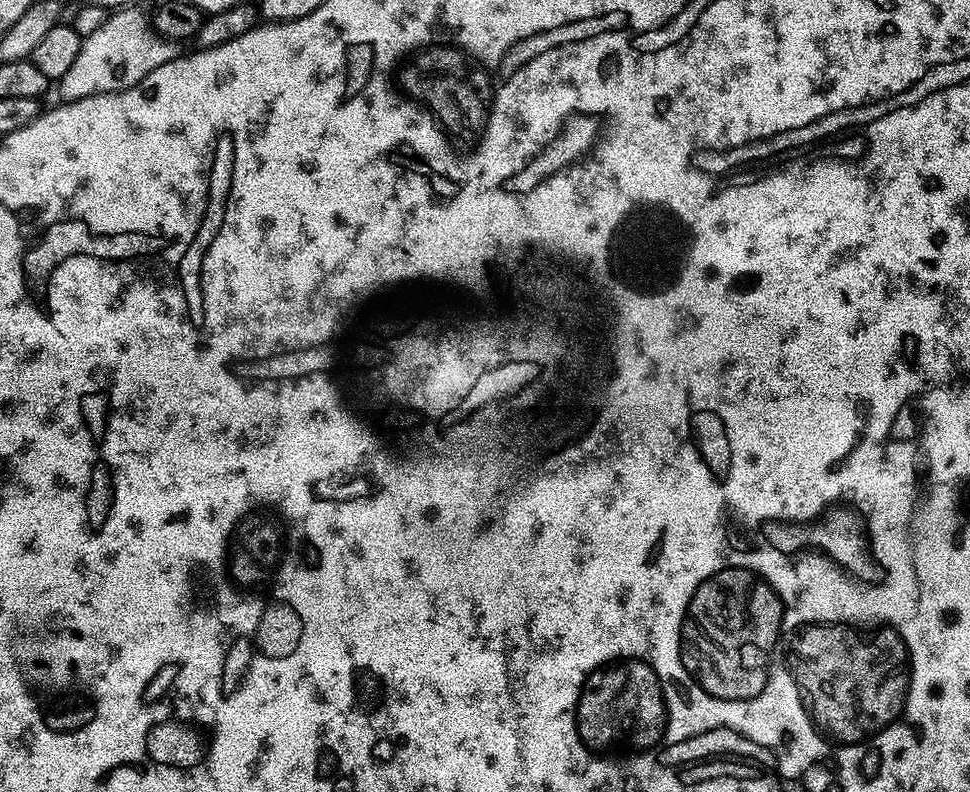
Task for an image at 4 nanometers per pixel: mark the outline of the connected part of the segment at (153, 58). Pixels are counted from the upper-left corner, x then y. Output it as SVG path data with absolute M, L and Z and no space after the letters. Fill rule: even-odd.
M121 6L105 19L89 36L80 42L78 56L62 81L65 101L81 100L93 92L120 92L140 84L146 74L173 60L178 54L175 43L169 42L156 31L149 13L140 8Z

